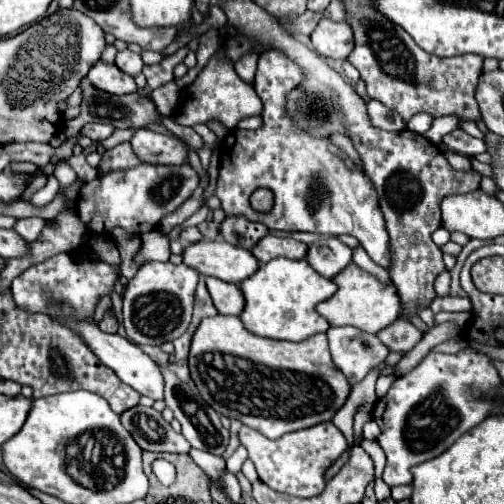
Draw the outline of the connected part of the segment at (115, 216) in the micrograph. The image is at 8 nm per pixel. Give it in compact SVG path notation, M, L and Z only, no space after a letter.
M138 164L136 168L128 168L124 172L108 172L104 176L94 178L92 182L84 182L76 200L76 212L78 218L84 222L90 234L98 236L110 236L114 228L122 228L130 234L146 234L150 230L156 230L160 226L160 220L174 210L180 208L182 202L186 202L192 192L198 186L198 174L192 166L152 166L152 164Z

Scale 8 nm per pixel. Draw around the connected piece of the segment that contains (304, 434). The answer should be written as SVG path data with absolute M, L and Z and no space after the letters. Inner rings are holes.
M332 422L316 424L316 428L304 428L300 432L290 432L278 440L270 440L262 432L248 426L242 426L238 436L248 450L248 458L254 462L260 480L272 490L296 498L318 496L326 486L326 470L348 450L346 438Z

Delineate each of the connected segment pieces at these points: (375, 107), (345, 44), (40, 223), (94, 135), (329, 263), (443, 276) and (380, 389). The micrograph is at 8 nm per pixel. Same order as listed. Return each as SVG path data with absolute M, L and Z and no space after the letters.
M378 100L368 102L368 116L370 116L372 126L376 126L380 130L398 132L398 130L404 130L404 126L406 126L406 122L396 112L392 112L390 108L384 108L384 104L380 104Z
M320 20L310 38L318 54L334 60L346 60L354 48L354 34L346 22Z
M24 218L24 220L18 220L14 224L14 230L26 240L26 242L34 242L38 238L38 234L42 232L44 228L44 220L42 218Z
M86 124L86 126L82 126L82 134L94 142L106 140L112 132L114 132L112 124Z
M336 236L318 240L310 244L306 260L318 274L326 278L334 278L338 272L342 272L352 262L352 248L348 248Z
M448 270L438 274L438 278L434 280L434 290L438 296L448 296L448 290L450 290L450 272Z
M393 375L380 376L378 378L375 388L378 398L383 398L384 396L386 396L394 380L397 380L397 377Z

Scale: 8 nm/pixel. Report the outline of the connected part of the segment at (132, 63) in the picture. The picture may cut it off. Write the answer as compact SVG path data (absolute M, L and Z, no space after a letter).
M130 50L118 52L114 64L116 64L122 72L126 72L126 74L130 74L130 76L140 74L140 72L142 72L142 66L144 66L140 54L134 54L134 52L130 52Z

